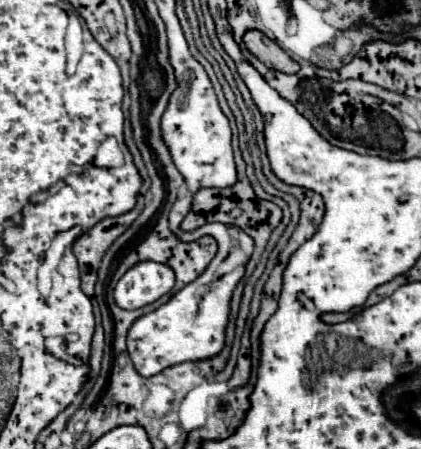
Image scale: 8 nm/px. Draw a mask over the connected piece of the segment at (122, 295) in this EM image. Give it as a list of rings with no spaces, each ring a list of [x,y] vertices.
[[[144,260],[134,264],[116,284],[114,300],[124,310],[136,310],[156,302],[174,288],[174,272],[168,264]]]

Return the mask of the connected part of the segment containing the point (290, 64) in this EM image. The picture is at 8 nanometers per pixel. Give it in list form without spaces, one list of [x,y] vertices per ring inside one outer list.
[[[250,30],[244,36],[244,42],[248,46],[248,50],[260,60],[264,62],[268,68],[284,72],[284,74],[296,74],[300,70],[300,64],[296,60],[292,60],[274,40],[270,40],[266,34],[258,32],[258,30]]]

